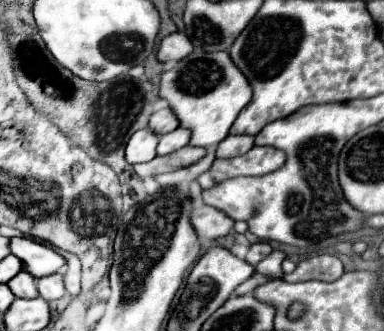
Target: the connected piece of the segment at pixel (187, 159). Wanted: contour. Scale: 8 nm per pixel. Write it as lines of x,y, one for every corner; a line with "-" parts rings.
182,147
170,155
164,155
164,157
154,157
152,161
148,163
140,163
140,165
134,165
134,171
140,175
140,177
154,177
154,175
160,175
160,173
170,173
170,171
176,171
180,167
188,167
196,161
200,161
200,157
204,157
208,151
202,149
202,147

